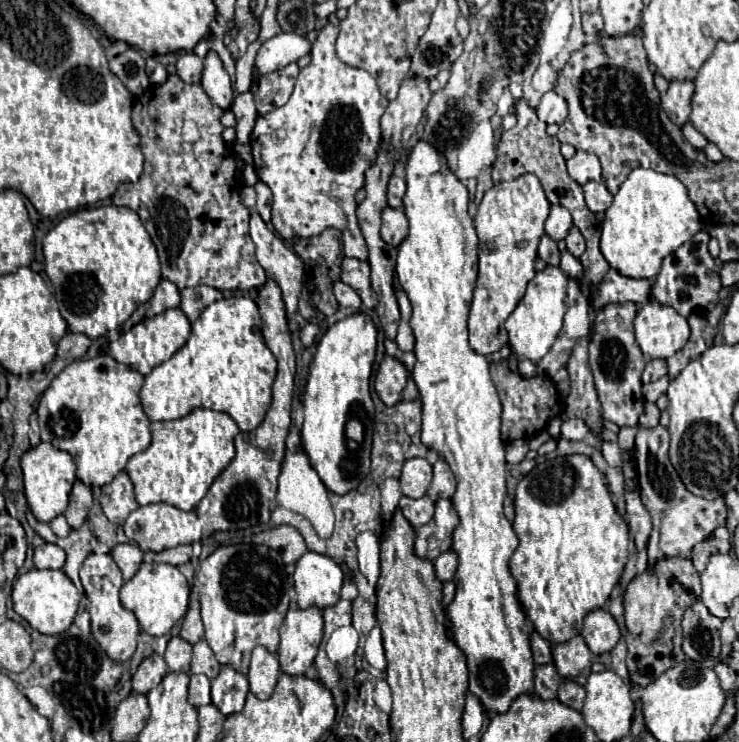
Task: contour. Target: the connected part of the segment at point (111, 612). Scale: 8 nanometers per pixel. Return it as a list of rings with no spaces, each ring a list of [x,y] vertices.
[[[92,553],[86,557],[82,569],[80,569],[80,581],[84,587],[84,593],[90,601],[90,617],[92,617],[92,635],[102,645],[102,649],[110,655],[114,661],[126,661],[136,651],[136,639],[140,633],[138,619],[132,611],[124,609],[120,603],[120,589],[124,585],[124,579],[120,575],[120,569],[110,553]]]

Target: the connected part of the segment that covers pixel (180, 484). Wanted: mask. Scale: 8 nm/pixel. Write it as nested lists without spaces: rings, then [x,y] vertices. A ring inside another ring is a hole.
[[[194,409],[182,419],[158,421],[150,425],[152,443],[146,451],[136,453],[126,473],[134,485],[140,505],[168,503],[182,511],[192,511],[210,489],[212,481],[234,459],[234,437],[240,433],[234,419],[210,409]]]

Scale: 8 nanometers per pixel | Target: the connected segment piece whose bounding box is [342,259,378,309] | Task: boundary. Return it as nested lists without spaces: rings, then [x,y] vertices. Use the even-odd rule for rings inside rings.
[[[344,259],[342,263],[342,281],[346,285],[350,285],[356,293],[360,293],[362,305],[366,309],[374,309],[376,307],[376,293],[370,285],[370,265],[358,259]]]

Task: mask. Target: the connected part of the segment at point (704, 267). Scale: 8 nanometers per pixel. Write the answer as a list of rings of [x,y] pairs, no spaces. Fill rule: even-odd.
[[[698,231],[690,241],[680,245],[672,255],[664,257],[660,273],[652,279],[652,297],[650,301],[674,307],[682,317],[698,313],[702,317],[712,311],[720,301],[720,265],[708,251],[708,231]]]

